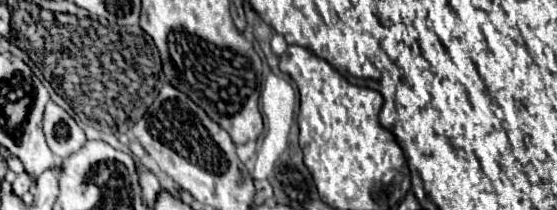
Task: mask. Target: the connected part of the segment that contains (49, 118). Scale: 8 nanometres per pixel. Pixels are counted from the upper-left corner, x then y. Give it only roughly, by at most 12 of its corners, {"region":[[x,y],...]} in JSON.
{"region":[[53,101],[45,107],[43,133],[59,157],[87,141],[75,119]]}

